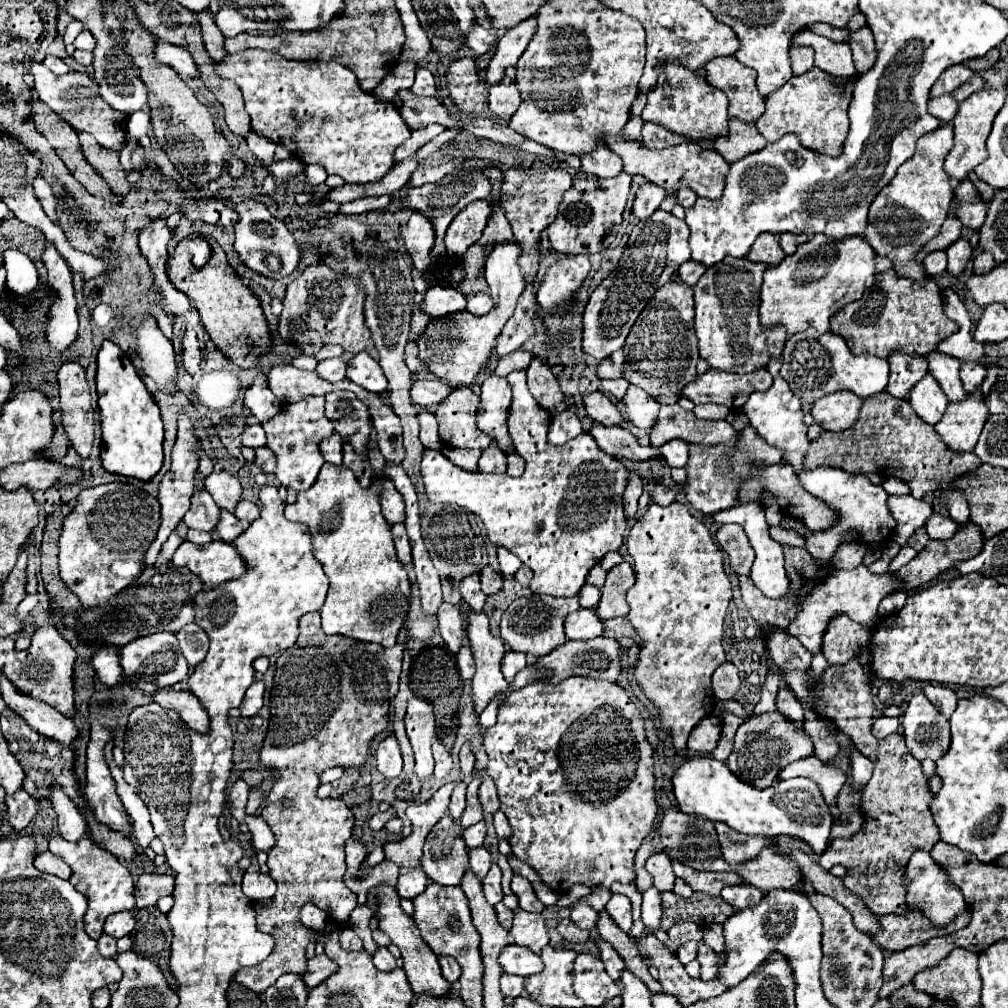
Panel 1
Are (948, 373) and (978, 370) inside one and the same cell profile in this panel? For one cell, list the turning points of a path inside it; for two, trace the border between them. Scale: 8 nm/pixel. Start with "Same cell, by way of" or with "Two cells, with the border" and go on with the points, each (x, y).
Two cells, with the border (961, 361), (959, 375), (962, 379), (964, 390), (967, 390), (967, 392)

